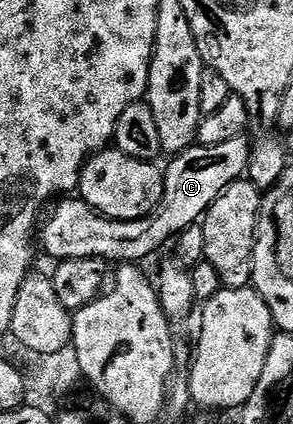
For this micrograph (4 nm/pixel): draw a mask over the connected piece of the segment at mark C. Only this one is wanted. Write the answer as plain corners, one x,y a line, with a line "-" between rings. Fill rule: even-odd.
224,141
222,145
209,145
208,147
192,145
186,151
179,152
170,160
171,164
165,167
161,201
144,219
107,219
98,211
93,211
90,205
81,198
60,198
50,208
51,216
48,219
46,216
41,223
42,254
44,251
49,258
55,259
54,261
93,257
111,265
142,264
142,259
157,254
162,249
163,243
170,244
182,231
196,226
206,215
209,205
213,205
213,201
217,201
217,197
221,197
221,193
225,193
225,189
229,189
229,185
233,185
246,176
252,152
250,150
235,151
235,149
237,149
236,141

